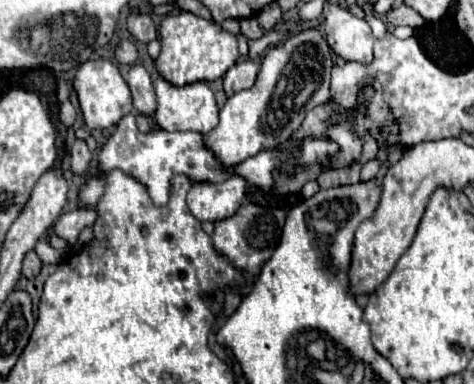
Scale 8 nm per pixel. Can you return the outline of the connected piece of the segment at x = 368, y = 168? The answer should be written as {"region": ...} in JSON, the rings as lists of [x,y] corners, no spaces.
{"region":[[[377,159],[368,161],[365,163],[360,171],[360,179],[361,181],[366,181],[372,179],[374,176],[377,175],[381,164],[378,162]]]}

